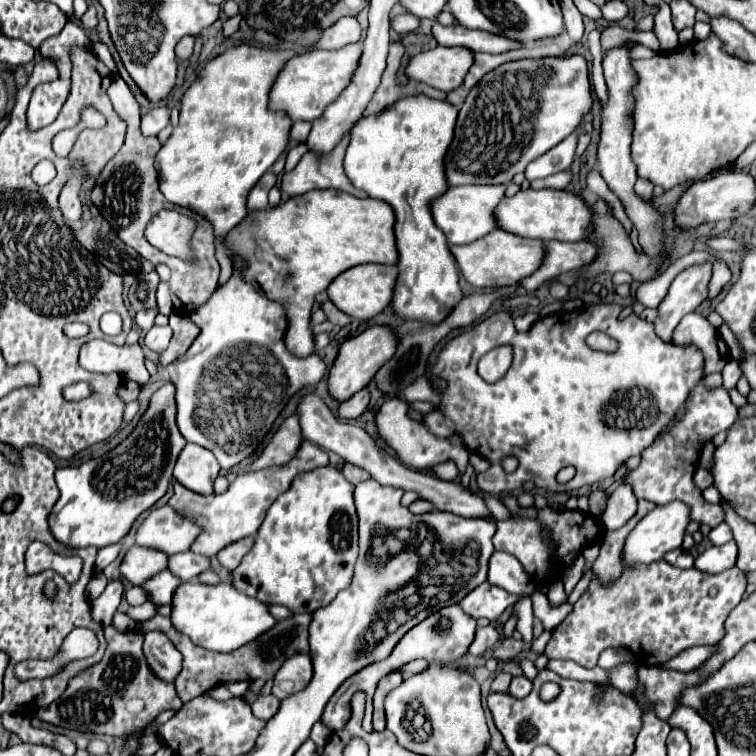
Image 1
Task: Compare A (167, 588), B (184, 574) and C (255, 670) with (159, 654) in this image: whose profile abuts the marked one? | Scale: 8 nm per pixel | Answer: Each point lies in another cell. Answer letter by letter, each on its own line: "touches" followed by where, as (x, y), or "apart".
A: apart
B: apart
C: touches (172, 644)

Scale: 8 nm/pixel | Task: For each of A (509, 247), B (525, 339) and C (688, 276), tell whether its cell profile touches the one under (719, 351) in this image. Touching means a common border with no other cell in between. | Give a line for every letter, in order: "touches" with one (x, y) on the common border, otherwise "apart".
A: apart
B: touches (697, 347)
C: touches (679, 322)

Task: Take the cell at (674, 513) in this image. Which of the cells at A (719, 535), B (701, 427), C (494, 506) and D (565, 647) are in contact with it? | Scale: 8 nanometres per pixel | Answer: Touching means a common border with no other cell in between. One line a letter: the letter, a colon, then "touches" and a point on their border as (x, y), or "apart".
A: apart
B: touches (679, 501)
C: apart
D: touches (643, 564)

